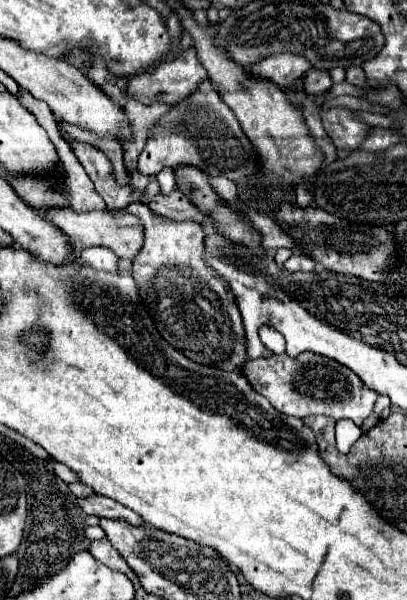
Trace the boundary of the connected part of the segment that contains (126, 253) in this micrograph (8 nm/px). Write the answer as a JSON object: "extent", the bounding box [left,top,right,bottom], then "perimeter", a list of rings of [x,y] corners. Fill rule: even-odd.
{"extent":[41,208,143,258],"perimeter":[[[57,208],[57,210],[41,210],[41,214],[53,222],[61,232],[65,232],[71,238],[73,248],[85,250],[89,246],[107,246],[111,248],[119,258],[133,258],[141,246],[143,246],[143,226],[137,216],[123,214],[113,216],[109,210],[93,210],[93,212],[75,212],[71,208]]]}

